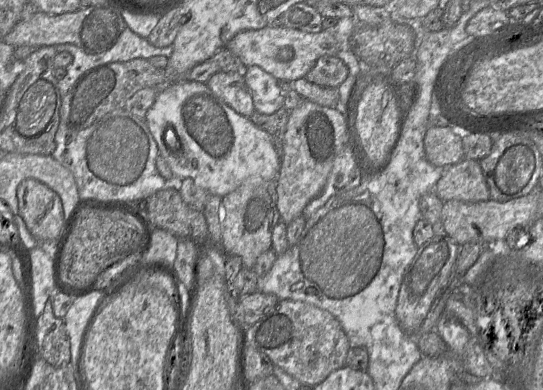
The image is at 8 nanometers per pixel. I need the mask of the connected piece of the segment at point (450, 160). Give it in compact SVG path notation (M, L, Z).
M429 127L424 149L428 161L437 167L450 167L466 159L462 137L449 127Z

